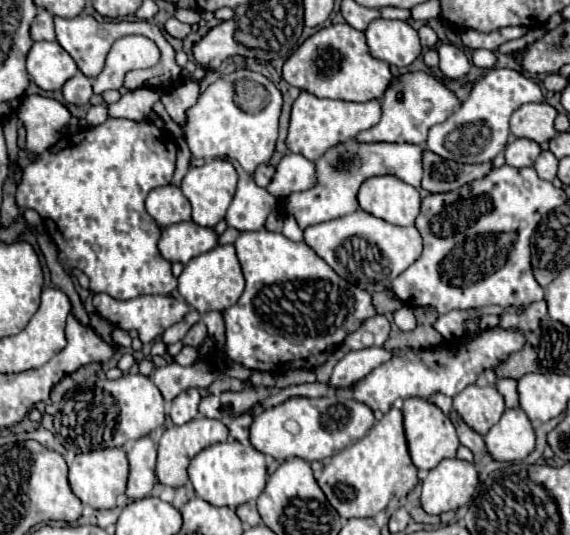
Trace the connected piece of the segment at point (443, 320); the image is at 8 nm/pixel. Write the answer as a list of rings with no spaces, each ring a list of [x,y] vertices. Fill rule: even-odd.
[[[452,310],[448,314],[442,314],[438,316],[438,320],[432,324],[444,340],[450,340],[450,338],[460,338],[464,334],[464,320],[466,318],[474,318],[478,316],[476,310]]]

